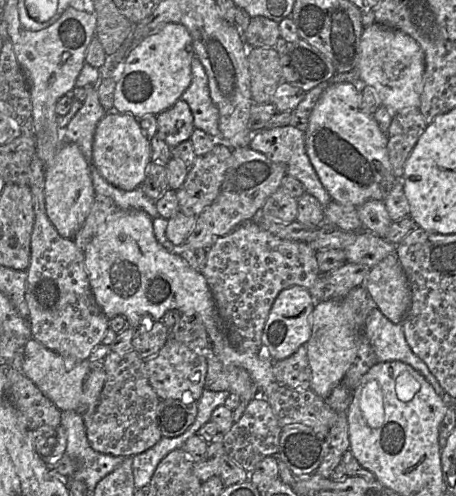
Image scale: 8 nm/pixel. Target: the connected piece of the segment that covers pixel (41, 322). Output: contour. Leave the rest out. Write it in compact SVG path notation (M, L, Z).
M37 154L31 161L29 186L33 197L34 224L26 270L25 300L32 338L64 358L88 360L109 328L109 319L93 297L84 265L84 250L73 239L63 238L47 216L45 167Z

